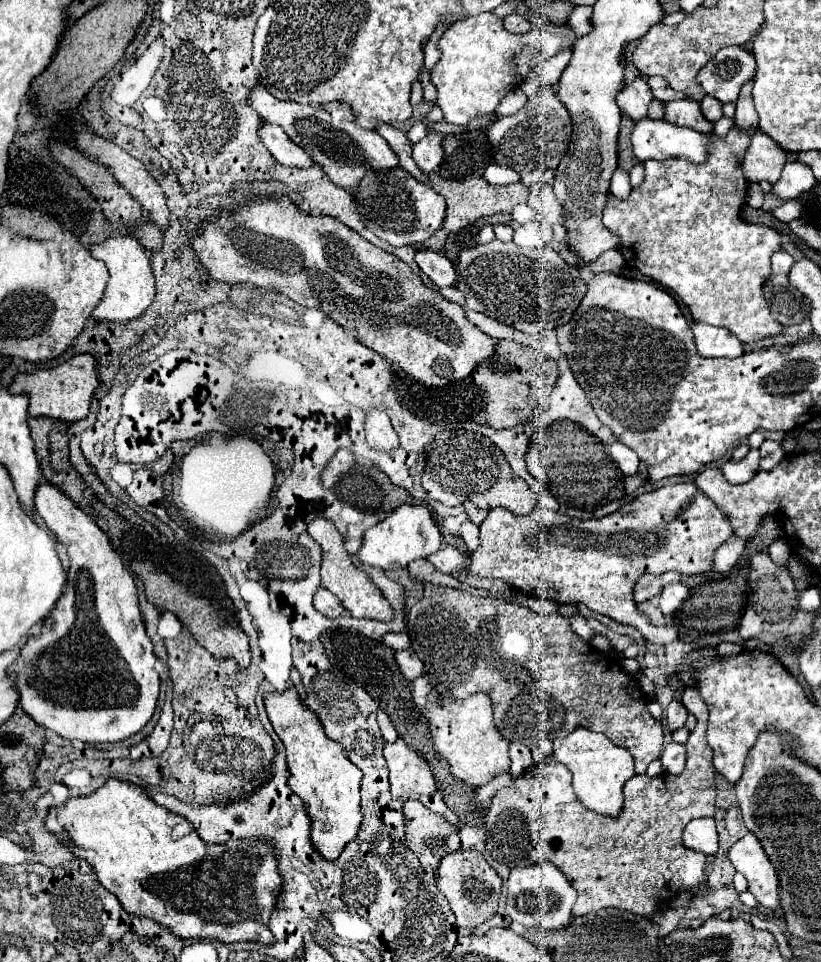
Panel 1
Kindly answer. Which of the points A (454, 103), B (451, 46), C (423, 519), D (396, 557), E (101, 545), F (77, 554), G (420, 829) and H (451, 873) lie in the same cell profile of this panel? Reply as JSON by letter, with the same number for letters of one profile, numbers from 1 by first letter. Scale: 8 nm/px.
{"A":1,"B":1,"C":2,"D":2,"E":3,"F":3,"G":4,"H":5}

